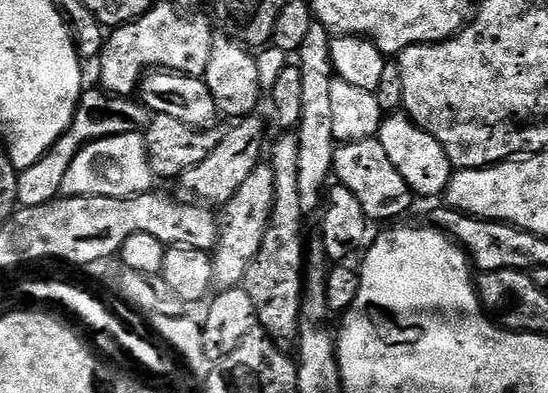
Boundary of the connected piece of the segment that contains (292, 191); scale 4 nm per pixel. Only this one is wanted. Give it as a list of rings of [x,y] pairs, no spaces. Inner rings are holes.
[[[283,131],[278,134],[275,146],[270,146],[269,164],[275,175],[275,202],[269,215],[265,239],[261,239],[261,251],[253,255],[247,274],[241,285],[249,291],[253,307],[257,307],[258,328],[271,336],[277,348],[291,351],[299,339],[299,316],[303,314],[303,283],[305,280],[305,241],[303,245],[303,220],[301,190],[297,188],[298,132]]]

